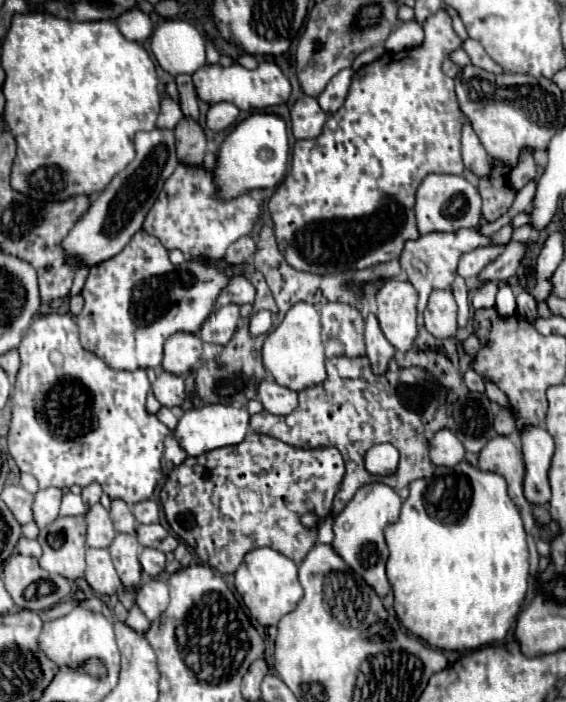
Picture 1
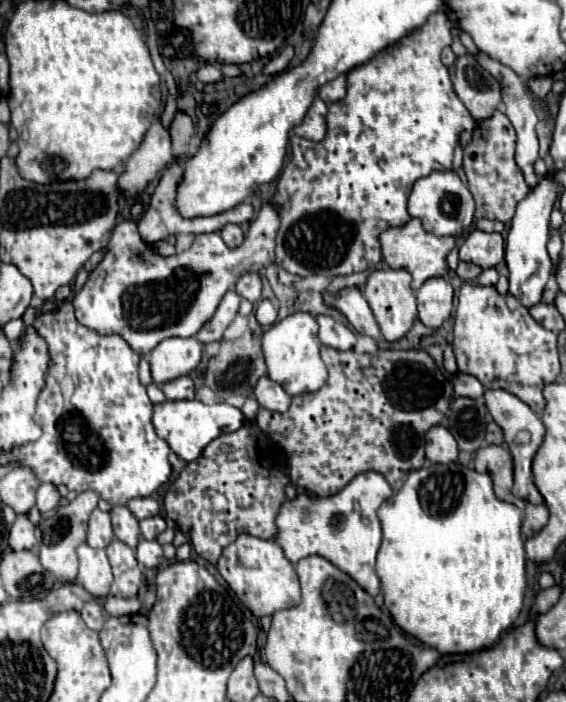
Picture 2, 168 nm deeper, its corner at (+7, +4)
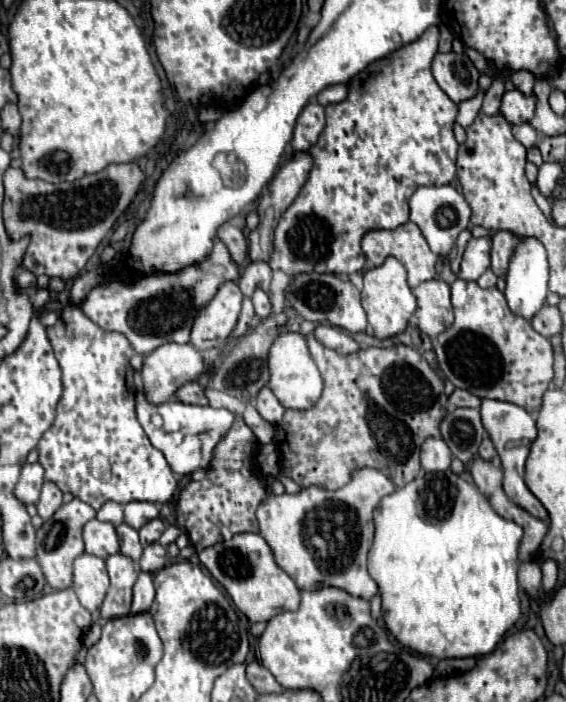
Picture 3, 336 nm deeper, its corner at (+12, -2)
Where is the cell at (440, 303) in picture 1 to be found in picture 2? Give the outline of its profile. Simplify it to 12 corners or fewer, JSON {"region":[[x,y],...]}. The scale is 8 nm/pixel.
{"region":[[431,278],[417,292],[419,320],[439,328],[453,310],[453,286]]}

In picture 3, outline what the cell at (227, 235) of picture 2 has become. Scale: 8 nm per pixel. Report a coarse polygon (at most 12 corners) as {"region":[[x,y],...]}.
{"region":[[224,224],[218,238],[238,266],[248,262],[248,242],[240,228]]}

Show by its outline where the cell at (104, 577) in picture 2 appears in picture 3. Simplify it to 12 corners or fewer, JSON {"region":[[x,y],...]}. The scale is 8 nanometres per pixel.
{"region":[[82,554],[74,560],[80,604],[94,612],[110,586],[102,558]]}

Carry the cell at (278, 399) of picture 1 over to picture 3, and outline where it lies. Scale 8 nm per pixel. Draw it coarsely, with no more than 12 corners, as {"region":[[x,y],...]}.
{"region":[[270,388],[256,396],[260,416],[272,424],[284,416],[284,406]]}

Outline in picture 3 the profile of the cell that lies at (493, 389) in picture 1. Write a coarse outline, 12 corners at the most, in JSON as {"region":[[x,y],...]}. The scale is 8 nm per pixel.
{"region":[[482,400],[482,424],[502,460],[504,492],[540,520],[542,502],[524,484],[536,438],[532,416]]}

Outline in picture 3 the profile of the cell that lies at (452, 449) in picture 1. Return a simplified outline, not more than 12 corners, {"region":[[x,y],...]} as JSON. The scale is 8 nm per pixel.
{"region":[[428,438],[420,450],[426,472],[450,468],[452,452],[442,438]]}

